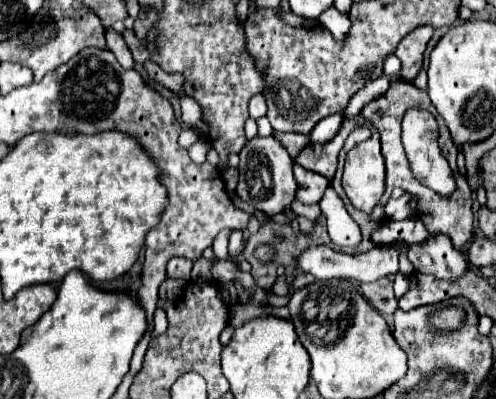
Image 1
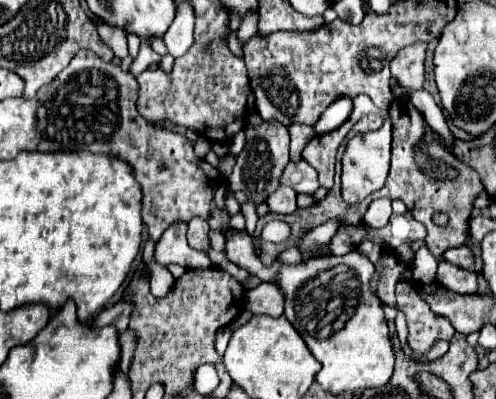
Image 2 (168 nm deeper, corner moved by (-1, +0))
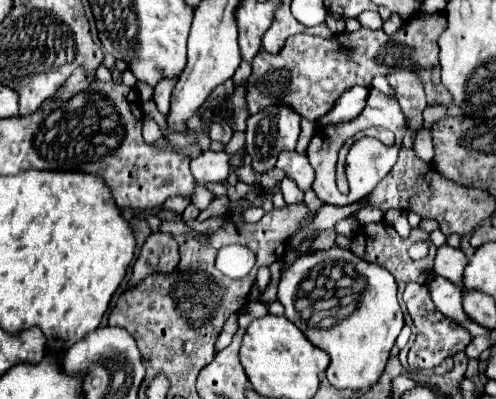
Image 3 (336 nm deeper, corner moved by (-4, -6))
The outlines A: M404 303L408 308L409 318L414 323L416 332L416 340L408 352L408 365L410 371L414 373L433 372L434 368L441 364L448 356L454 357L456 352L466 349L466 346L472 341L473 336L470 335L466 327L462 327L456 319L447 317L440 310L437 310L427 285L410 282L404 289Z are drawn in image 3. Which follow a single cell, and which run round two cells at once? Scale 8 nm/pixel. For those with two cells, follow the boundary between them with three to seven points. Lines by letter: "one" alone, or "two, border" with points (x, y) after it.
A: one

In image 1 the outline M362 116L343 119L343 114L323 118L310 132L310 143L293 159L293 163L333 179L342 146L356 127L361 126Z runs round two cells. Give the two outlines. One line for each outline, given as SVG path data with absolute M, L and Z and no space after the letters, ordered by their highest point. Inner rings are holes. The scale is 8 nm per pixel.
M333 114L330 117L323 118L310 132L310 143L323 144L328 142L339 132L342 123L343 114Z
M357 115L357 117L353 119L343 119L341 128L339 132L335 134L334 138L323 144L309 143L308 146L304 147L298 156L293 159L293 163L332 180L337 169L338 152L342 150L342 146L344 146L351 132L353 132L356 127L361 126L361 122L361 115Z

